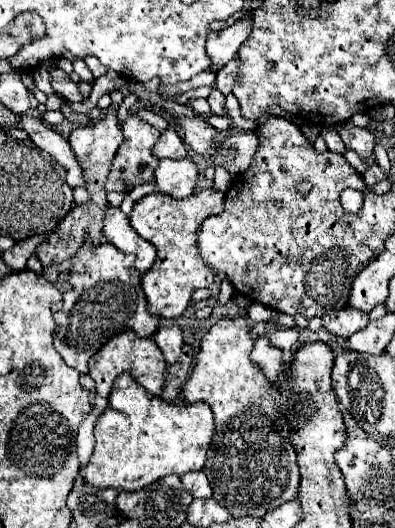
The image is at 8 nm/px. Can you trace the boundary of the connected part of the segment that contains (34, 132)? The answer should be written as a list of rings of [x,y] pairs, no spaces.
[[[21,116],[17,128],[27,132],[29,138],[35,142],[35,146],[39,146],[55,162],[59,162],[61,166],[67,168],[67,184],[71,188],[83,186],[83,174],[81,174],[79,162],[71,154],[71,146],[67,144],[67,140],[61,134],[57,134],[51,128],[43,126],[41,118],[29,118],[29,116]]]

